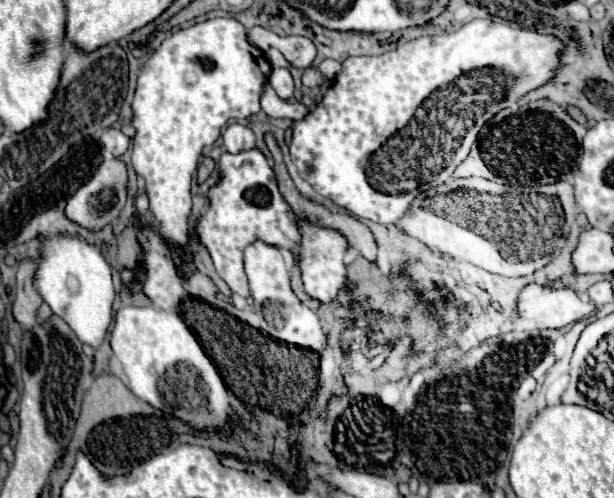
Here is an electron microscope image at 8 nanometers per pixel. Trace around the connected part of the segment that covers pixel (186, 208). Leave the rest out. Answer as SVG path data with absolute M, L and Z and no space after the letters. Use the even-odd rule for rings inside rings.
M215 17L203 23L195 23L193 27L179 29L171 33L161 47L143 63L141 73L137 77L137 89L133 95L133 119L131 125L137 129L133 139L133 167L137 175L145 179L145 189L151 201L151 213L159 221L161 233L169 241L169 245L187 245L187 217L191 213L191 177L197 171L199 157L203 147L213 145L221 127L231 119L247 119L261 111L259 99L263 87L271 75L271 63L265 53L253 47L247 41L245 27L229 17ZM253 53L261 53L261 63Z

